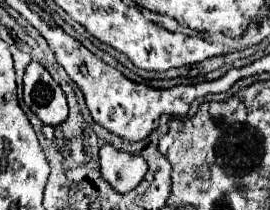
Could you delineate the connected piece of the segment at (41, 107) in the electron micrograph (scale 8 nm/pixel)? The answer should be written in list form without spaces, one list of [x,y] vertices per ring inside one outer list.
[[[32,61],[24,73],[24,103],[44,125],[56,127],[68,117],[64,91],[36,61]]]

